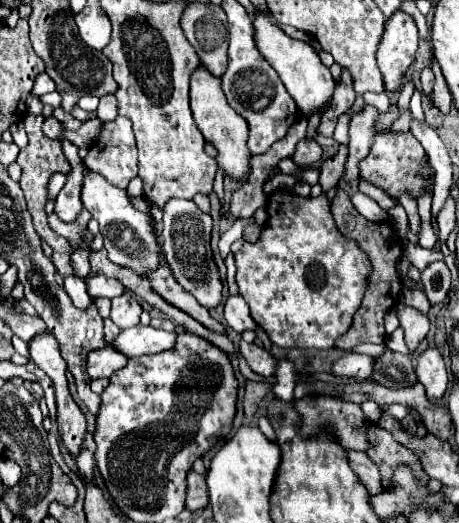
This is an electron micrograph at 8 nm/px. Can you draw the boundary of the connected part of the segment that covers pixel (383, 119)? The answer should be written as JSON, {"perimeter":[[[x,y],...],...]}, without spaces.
{"perimeter":[[[392,103],[392,105],[390,105],[390,109],[388,109],[386,113],[380,113],[380,115],[378,115],[376,123],[378,123],[380,131],[382,131],[382,129],[390,129],[390,127],[392,127],[392,123],[394,123],[398,117],[400,117],[400,109],[398,109],[398,105],[396,105],[396,103]]]}

